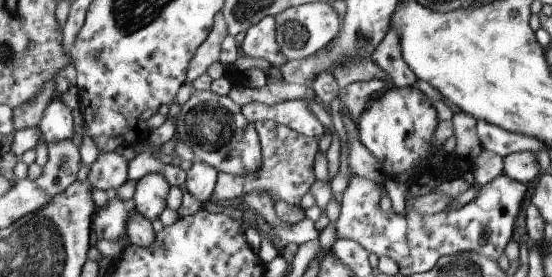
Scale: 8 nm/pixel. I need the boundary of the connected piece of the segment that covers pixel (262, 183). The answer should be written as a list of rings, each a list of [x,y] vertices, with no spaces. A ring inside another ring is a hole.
[[[274,119],[258,121],[255,125],[260,135],[264,155],[261,169],[256,174],[247,174],[245,177],[219,171],[215,191],[210,198],[221,201],[231,200],[242,197],[249,191],[261,189],[271,195],[273,203],[282,200],[303,209],[302,199],[317,181],[313,165],[316,162],[316,155],[319,154],[318,138],[303,135],[287,124],[276,122]]]

